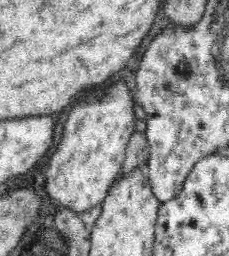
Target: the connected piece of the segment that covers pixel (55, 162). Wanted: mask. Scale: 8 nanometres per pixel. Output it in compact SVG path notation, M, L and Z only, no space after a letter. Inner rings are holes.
M122 78L106 86L103 94L93 98L91 103L77 103L63 120L63 130L60 142L51 154L47 174L47 198L51 198L55 206L71 209L75 212L85 212L85 210L96 210L100 203L103 203L108 196L111 185L120 176L122 162L125 160L126 148L133 132L135 132L135 109L137 105L132 96L132 86L128 87L127 82Z

